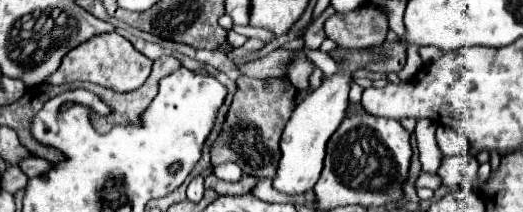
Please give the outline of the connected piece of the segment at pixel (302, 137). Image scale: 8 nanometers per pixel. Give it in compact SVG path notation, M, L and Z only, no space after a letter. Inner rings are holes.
M349 53L347 61L339 65L339 71L333 77L325 77L319 89L309 93L305 101L291 113L289 123L283 129L279 149L281 149L281 159L277 167L277 175L273 179L273 189L285 195L303 195L311 191L321 175L323 169L323 159L325 159L325 147L329 137L335 133L335 129L341 125L345 119L345 109L349 101L349 79L357 69L363 69L365 63L381 59L381 53Z

